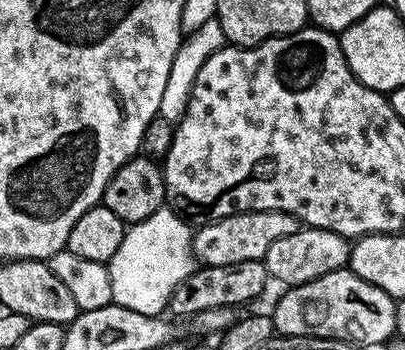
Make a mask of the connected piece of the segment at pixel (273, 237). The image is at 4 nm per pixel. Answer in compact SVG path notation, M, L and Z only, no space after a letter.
M243 211L230 217L222 217L213 223L195 228L192 236L192 254L203 266L234 265L238 261L263 259L266 249L281 237L298 233L302 224L298 217L281 211Z

